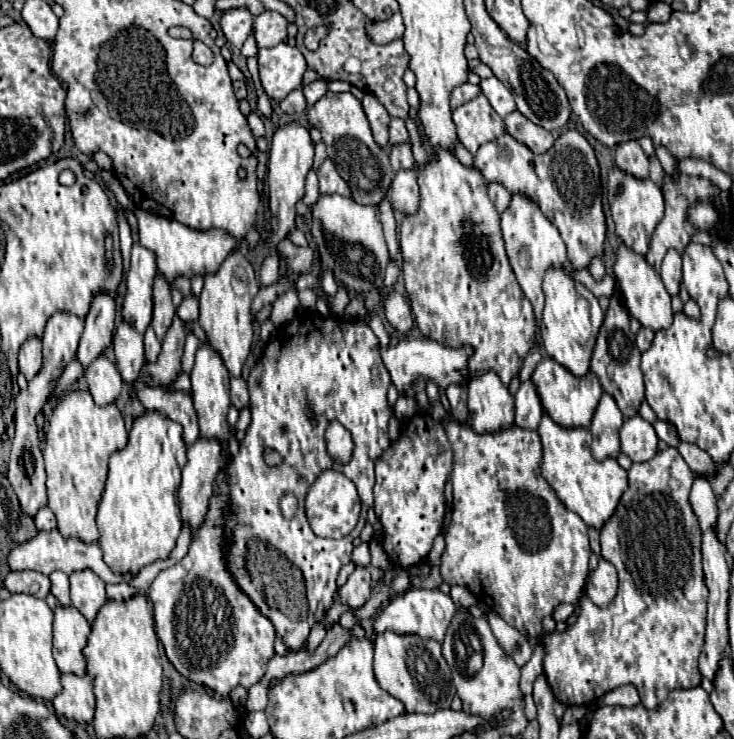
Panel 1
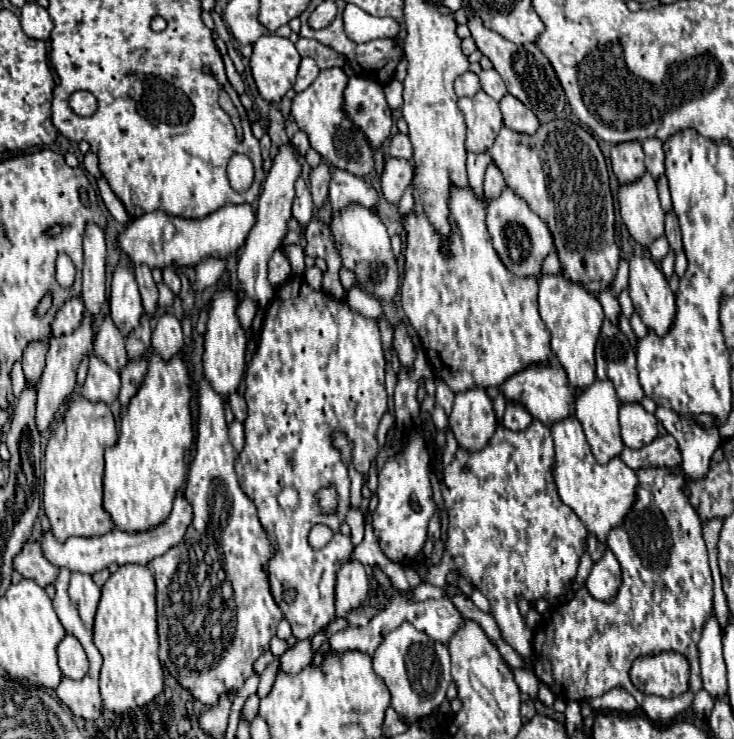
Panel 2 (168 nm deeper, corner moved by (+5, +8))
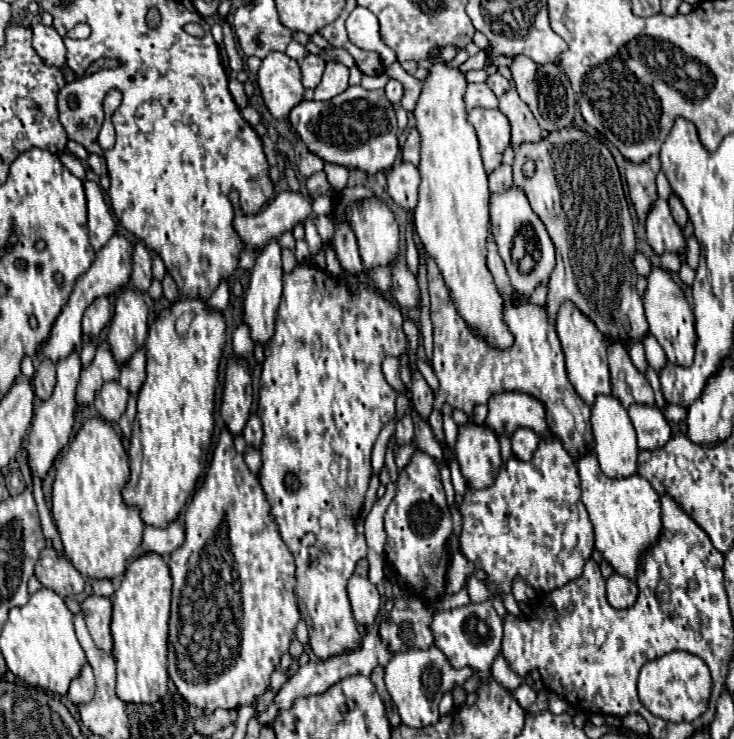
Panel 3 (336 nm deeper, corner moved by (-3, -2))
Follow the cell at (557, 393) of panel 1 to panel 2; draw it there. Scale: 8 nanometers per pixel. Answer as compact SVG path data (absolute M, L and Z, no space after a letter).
M540 363L532 365L516 375L512 375L508 381L502 383L500 393L510 403L520 403L534 419L542 421L544 425L552 425L556 421L566 419L572 415L572 401L574 401L574 389L570 389L564 369L558 363Z

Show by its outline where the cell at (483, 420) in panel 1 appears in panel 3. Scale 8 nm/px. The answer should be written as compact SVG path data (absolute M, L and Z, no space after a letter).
M472 419L460 425L454 453L468 485L478 489L492 485L502 457L498 435L488 425L478 425Z

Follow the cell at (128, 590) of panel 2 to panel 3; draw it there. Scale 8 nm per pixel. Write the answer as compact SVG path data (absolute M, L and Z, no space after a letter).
M148 553L136 557L124 571L118 589L112 595L112 655L116 659L116 695L124 703L156 703L168 693L166 639L170 615L172 579L166 561Z

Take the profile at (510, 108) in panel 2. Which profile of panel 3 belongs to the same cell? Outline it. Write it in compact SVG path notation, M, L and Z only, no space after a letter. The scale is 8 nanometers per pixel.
M512 87L508 93L500 97L500 111L508 117L511 125L511 145L517 147L526 141L540 141L542 129L536 123L528 105L518 97L516 89Z

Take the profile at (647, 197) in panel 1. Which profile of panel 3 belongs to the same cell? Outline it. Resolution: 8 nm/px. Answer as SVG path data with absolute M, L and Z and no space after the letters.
M660 197L654 201L646 217L646 243L656 255L662 255L662 251L678 253L686 247L682 229L674 223L668 203Z

